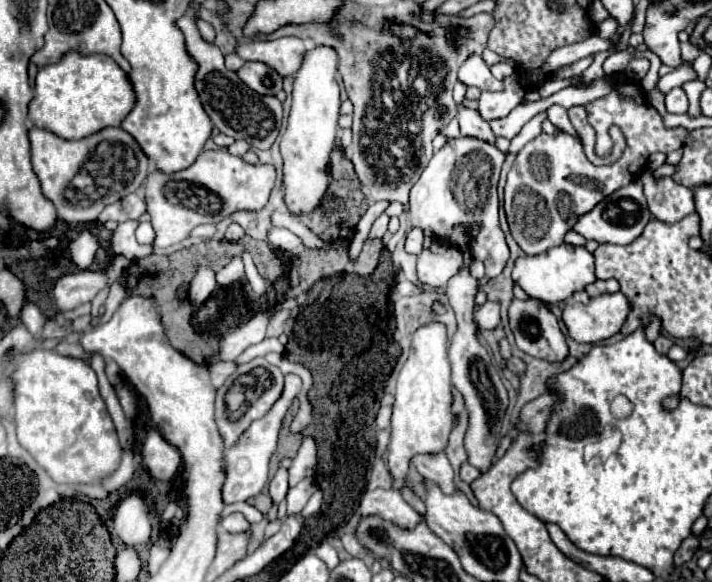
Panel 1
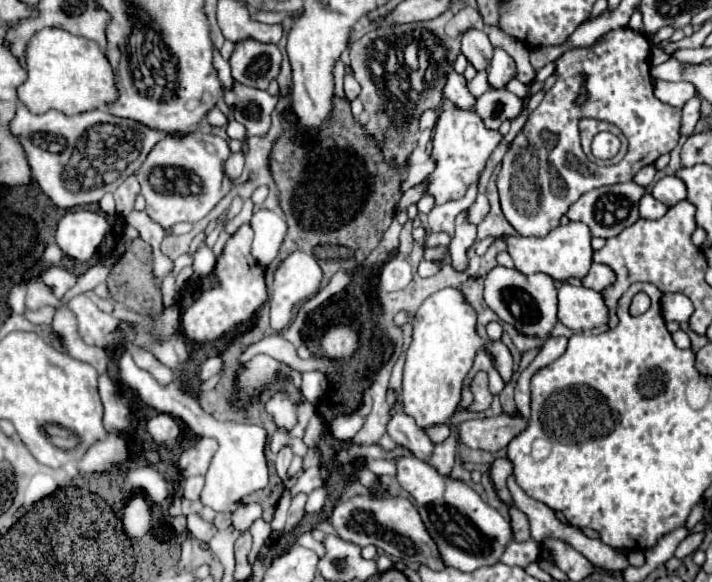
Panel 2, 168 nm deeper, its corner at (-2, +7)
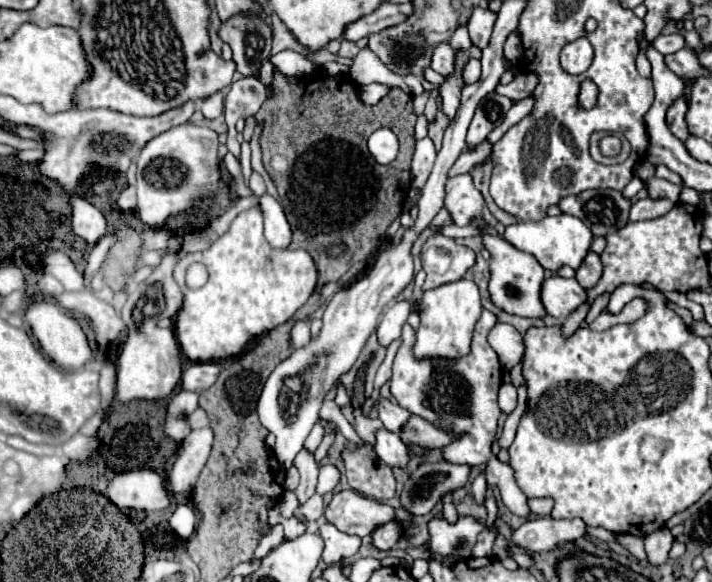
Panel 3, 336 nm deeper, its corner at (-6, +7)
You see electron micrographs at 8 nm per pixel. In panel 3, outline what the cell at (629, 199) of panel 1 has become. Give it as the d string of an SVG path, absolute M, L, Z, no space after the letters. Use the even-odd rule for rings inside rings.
M593 189L593 191L583 191L579 195L563 199L559 203L559 209L567 215L579 217L583 223L601 223L601 237L607 237L611 233L617 233L629 223L629 211L631 211L631 199L627 199L621 191L615 189Z

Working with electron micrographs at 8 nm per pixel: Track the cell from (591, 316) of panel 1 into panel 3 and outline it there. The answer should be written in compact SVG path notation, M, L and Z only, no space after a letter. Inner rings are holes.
M553 275L543 281L541 299L551 317L567 319L575 309L587 303L587 293L577 283L577 279L563 279Z

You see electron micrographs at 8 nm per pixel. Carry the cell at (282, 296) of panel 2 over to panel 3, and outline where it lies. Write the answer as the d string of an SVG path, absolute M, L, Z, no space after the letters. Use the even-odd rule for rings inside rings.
M253 207L249 211L243 211L233 221L231 229L225 235L221 235L207 251L183 257L175 265L173 277L185 295L183 307L175 321L177 341L183 349L183 353L191 361L211 361L211 359L223 359L223 357L237 355L253 337L261 335L263 331L269 331L271 327L277 327L277 325L289 321L315 291L317 267L305 249L275 251L273 247L269 247L269 243L263 237L263 215L261 215L259 207ZM191 263L203 263L209 271L209 279L201 289L189 289L185 285L185 273Z

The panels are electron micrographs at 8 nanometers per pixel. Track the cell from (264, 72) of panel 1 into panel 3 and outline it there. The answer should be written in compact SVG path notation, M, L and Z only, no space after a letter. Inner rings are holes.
M235 15L223 23L221 39L231 45L237 71L245 77L257 77L261 65L271 57L271 27L253 15Z

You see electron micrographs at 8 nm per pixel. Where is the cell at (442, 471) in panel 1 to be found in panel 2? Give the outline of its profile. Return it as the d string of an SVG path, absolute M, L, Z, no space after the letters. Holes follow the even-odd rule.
M397 411L397 413L387 421L387 433L389 433L389 437L391 437L395 443L399 443L399 445L411 449L413 455L415 455L417 459L423 459L423 461L431 455L431 451L433 451L433 447L435 447L435 445L429 441L429 437L421 431L421 427L415 423L415 419L411 419L409 415L405 415L403 411Z

